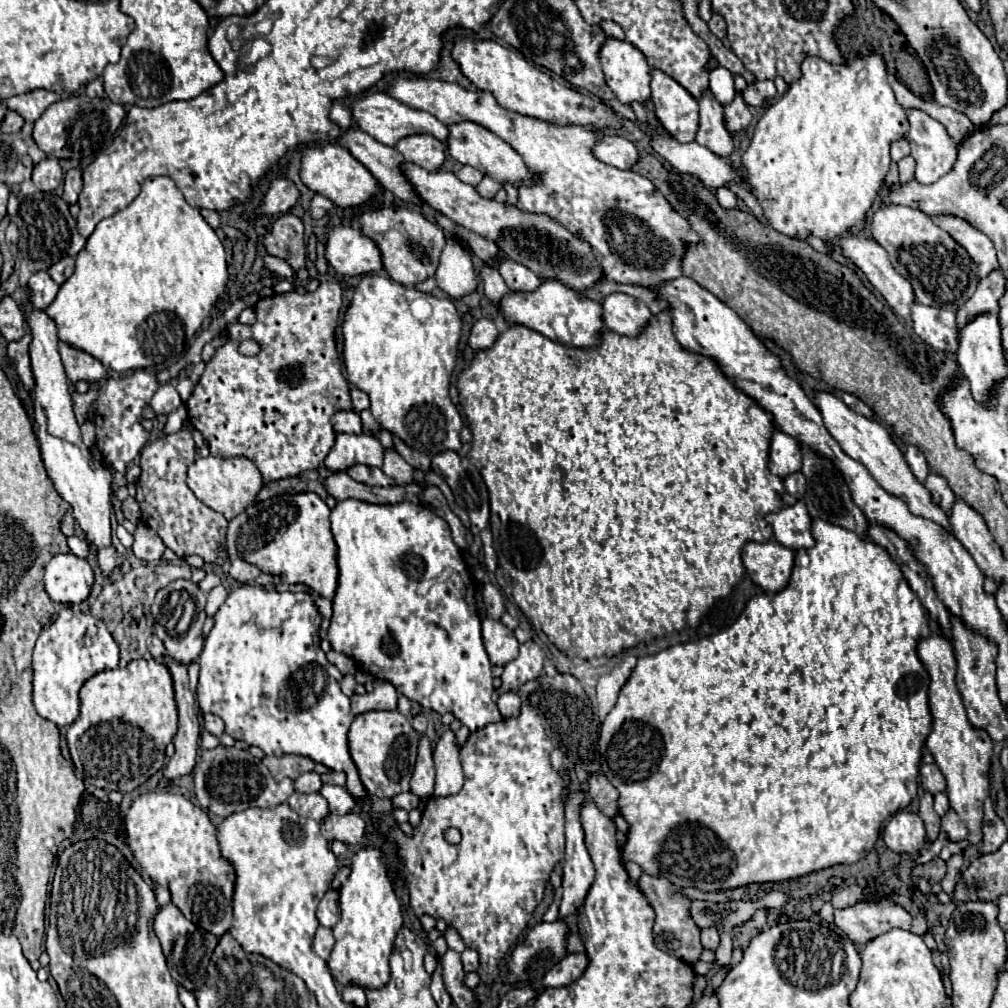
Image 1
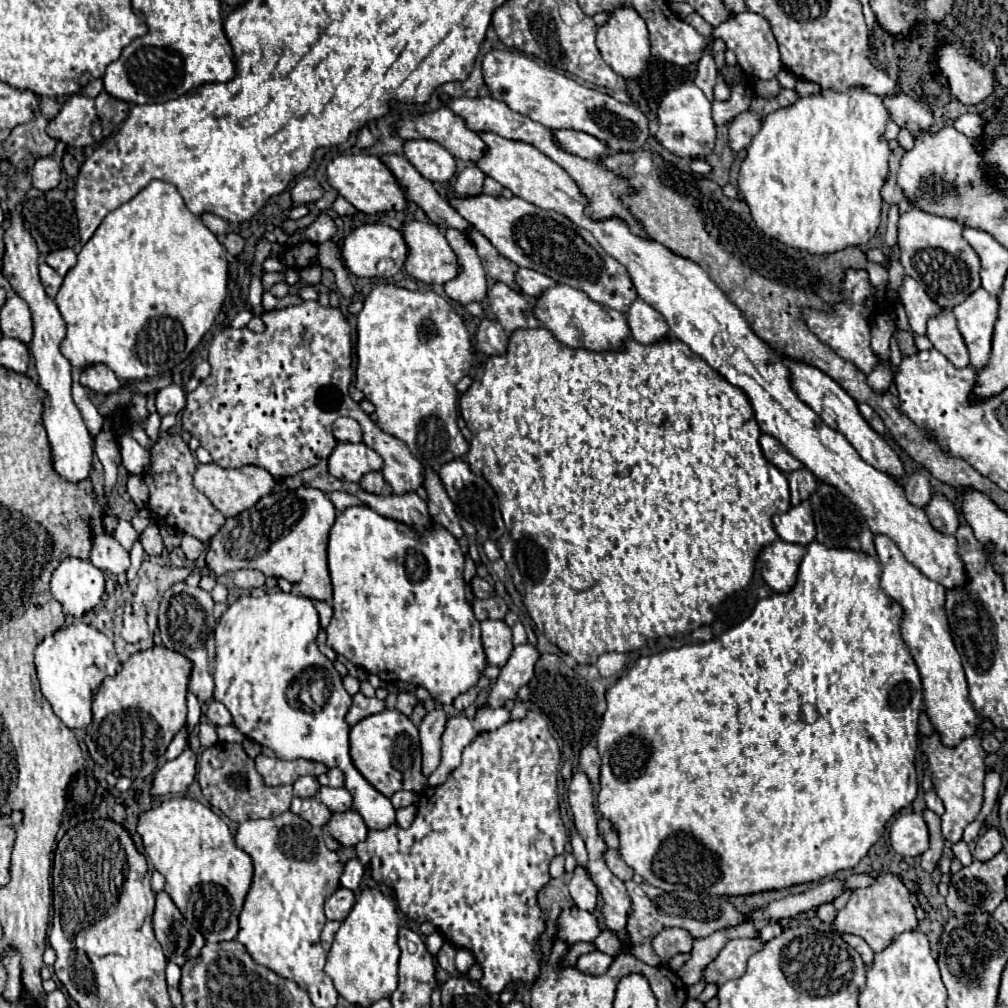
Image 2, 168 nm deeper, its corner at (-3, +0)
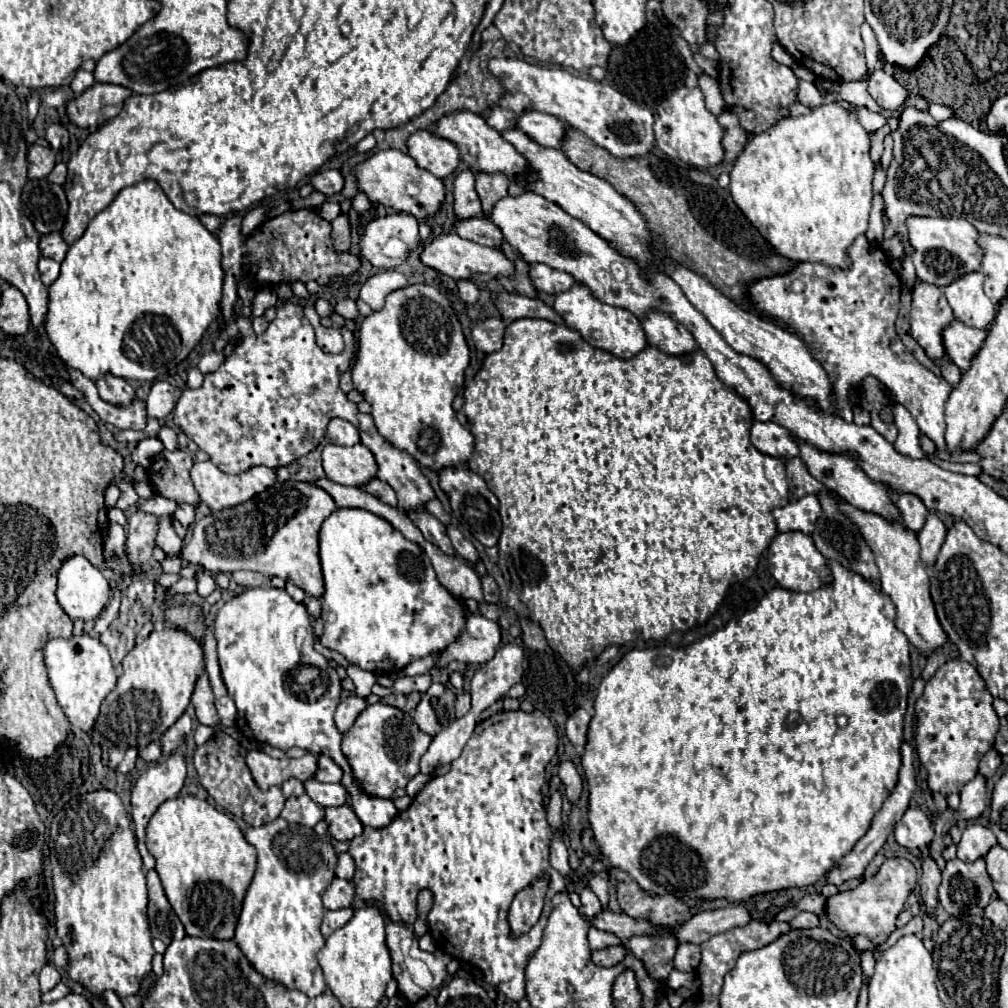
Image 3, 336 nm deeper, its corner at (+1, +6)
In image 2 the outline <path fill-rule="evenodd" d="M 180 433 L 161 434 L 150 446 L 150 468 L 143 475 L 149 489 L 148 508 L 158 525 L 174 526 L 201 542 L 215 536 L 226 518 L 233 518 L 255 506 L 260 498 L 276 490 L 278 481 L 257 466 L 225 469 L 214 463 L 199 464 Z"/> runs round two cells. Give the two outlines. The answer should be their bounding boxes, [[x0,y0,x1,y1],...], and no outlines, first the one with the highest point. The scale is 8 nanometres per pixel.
[[143,432,226,542],[193,463,278,518]]

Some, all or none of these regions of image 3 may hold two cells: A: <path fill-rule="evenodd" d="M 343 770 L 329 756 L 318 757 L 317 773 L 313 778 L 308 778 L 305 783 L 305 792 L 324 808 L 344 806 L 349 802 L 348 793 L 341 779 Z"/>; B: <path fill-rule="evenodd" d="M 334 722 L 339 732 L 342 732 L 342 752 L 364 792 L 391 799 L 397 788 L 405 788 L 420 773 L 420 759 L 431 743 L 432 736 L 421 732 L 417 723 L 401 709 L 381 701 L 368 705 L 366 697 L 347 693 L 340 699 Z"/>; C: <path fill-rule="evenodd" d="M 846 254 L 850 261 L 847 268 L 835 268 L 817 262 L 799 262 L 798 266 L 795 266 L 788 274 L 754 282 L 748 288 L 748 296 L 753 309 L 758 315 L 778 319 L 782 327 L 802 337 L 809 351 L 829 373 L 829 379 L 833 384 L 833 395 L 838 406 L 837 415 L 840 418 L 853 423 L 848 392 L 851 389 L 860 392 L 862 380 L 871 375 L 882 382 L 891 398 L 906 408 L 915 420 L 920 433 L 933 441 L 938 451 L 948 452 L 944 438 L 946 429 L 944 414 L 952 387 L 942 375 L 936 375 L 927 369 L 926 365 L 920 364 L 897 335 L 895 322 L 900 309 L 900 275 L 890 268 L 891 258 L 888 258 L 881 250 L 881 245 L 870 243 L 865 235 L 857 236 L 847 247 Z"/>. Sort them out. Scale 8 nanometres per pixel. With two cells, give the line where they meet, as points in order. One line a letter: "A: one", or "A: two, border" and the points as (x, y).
A: two, border (314, 776), (323, 782), (340, 783)
B: two, border (367, 704), (348, 729), (342, 733)
C: one

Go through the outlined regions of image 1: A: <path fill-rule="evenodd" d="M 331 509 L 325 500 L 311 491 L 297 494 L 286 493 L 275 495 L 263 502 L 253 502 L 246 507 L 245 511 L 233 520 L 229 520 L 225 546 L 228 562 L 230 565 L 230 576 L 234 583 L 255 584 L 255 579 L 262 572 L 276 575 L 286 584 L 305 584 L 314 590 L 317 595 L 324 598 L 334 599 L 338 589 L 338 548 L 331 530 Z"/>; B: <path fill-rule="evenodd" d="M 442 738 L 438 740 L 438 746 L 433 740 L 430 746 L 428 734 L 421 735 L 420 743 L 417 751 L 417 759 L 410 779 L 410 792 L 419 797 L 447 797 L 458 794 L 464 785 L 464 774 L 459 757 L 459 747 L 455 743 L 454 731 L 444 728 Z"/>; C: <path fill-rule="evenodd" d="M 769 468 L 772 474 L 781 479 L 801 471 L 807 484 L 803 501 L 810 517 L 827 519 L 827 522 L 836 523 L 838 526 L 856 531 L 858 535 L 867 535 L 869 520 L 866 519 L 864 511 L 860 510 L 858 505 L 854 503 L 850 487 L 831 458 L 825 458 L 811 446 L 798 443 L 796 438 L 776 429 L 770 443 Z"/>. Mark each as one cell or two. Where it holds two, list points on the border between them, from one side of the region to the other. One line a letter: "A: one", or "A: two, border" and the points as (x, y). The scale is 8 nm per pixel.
A: two, border (229, 562), (233, 558), (241, 557), (261, 571)
B: two, border (434, 744), (432, 749), (434, 765), (433, 794)
C: two, border (799, 443), (802, 455), (801, 470)

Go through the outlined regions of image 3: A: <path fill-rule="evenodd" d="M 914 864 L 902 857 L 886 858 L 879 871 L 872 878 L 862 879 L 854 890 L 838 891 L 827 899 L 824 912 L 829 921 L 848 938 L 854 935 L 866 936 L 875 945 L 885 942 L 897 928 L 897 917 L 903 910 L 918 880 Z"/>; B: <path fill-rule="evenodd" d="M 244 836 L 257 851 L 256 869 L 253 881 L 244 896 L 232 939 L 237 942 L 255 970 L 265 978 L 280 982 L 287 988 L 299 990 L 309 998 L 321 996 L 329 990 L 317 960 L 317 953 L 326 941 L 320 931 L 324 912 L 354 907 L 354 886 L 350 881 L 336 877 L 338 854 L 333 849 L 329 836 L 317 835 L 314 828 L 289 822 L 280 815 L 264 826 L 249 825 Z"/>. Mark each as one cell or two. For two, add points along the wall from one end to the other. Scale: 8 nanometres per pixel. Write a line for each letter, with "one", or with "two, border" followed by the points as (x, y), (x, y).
A: one
B: two, border (336, 877), (321, 894), (322, 905), (326, 909)

